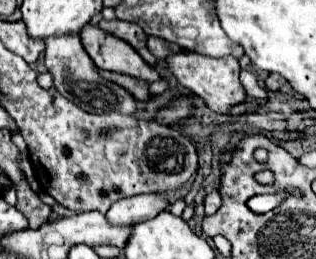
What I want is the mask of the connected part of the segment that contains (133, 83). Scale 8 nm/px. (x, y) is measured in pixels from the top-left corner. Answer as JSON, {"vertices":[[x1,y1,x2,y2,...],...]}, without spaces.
{"vertices":[[99,70,99,74,105,80,111,80,115,84,119,84,121,88,125,88,137,100,147,100,151,96,149,90,147,90,147,82,143,82,143,80,137,80,133,76,125,76,125,74,117,74,117,72,105,72,105,70]]}

